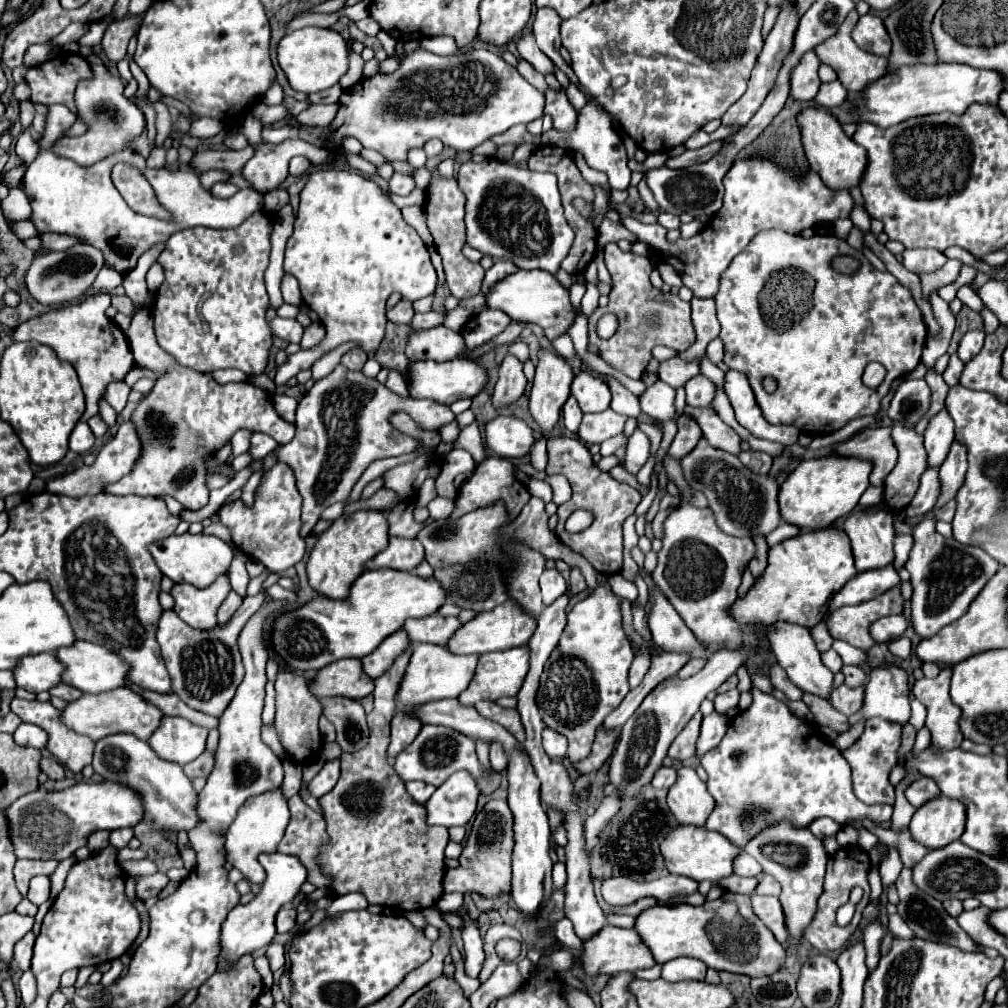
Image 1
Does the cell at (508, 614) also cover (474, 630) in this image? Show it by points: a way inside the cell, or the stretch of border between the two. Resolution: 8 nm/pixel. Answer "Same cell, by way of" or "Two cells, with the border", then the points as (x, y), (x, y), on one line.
Same cell, by way of (488, 629)

